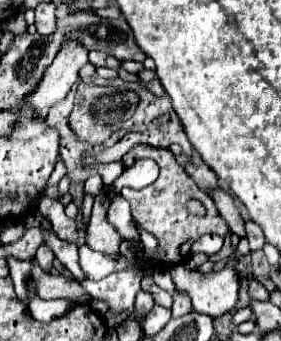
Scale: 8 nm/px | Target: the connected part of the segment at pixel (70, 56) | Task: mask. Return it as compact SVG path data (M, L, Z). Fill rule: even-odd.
M64 44L62 50L56 54L54 62L44 72L44 78L28 94L28 98L22 102L24 110L32 110L38 118L44 118L48 110L66 98L74 82L78 80L80 68L88 62L88 50L80 44Z

